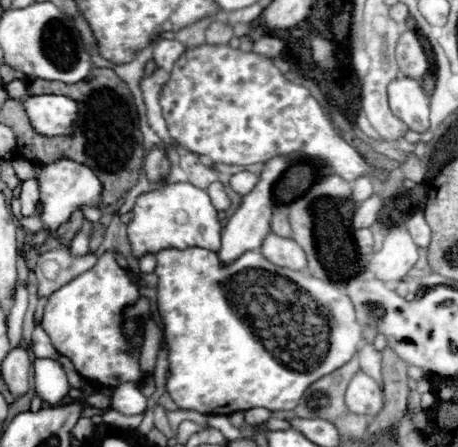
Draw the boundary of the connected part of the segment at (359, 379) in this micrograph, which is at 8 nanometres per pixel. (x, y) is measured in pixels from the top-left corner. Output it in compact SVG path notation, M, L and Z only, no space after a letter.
M357 372L353 376L345 394L345 402L351 412L361 416L377 416L385 404L381 386L365 372Z

